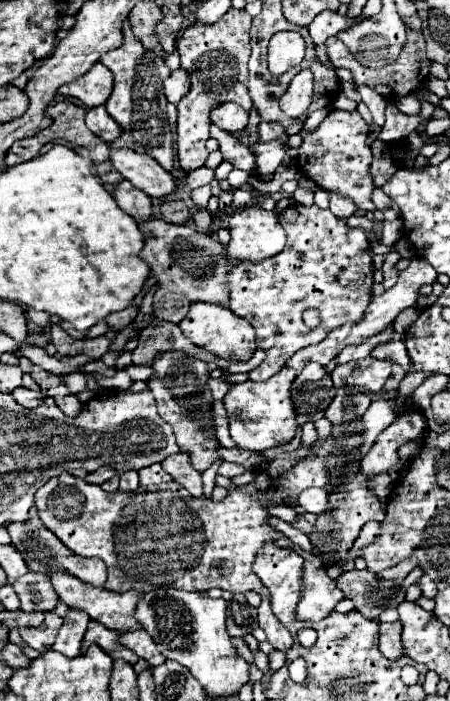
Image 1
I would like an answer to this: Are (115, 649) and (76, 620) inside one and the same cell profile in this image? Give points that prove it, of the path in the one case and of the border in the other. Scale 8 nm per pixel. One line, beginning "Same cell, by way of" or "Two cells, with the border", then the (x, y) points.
Two cells, with the border (80, 654), (81, 645), (85, 633), (87, 632), (90, 620)

